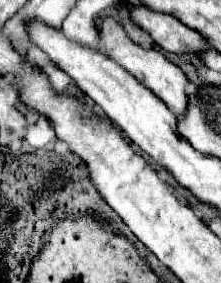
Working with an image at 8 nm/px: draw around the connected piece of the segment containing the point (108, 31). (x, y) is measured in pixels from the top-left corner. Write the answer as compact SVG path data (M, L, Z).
M105 19L103 25L101 25L101 39L105 43L105 49L107 49L107 55L111 59L115 59L121 67L125 67L135 79L139 79L147 89L151 89L169 109L171 113L175 113L177 117L183 117L187 113L187 107L189 107L189 97L185 93L185 87L189 83L187 75L177 67L173 65L171 61L167 61L157 49L143 49L141 45L133 43L125 29L115 21L115 19Z

